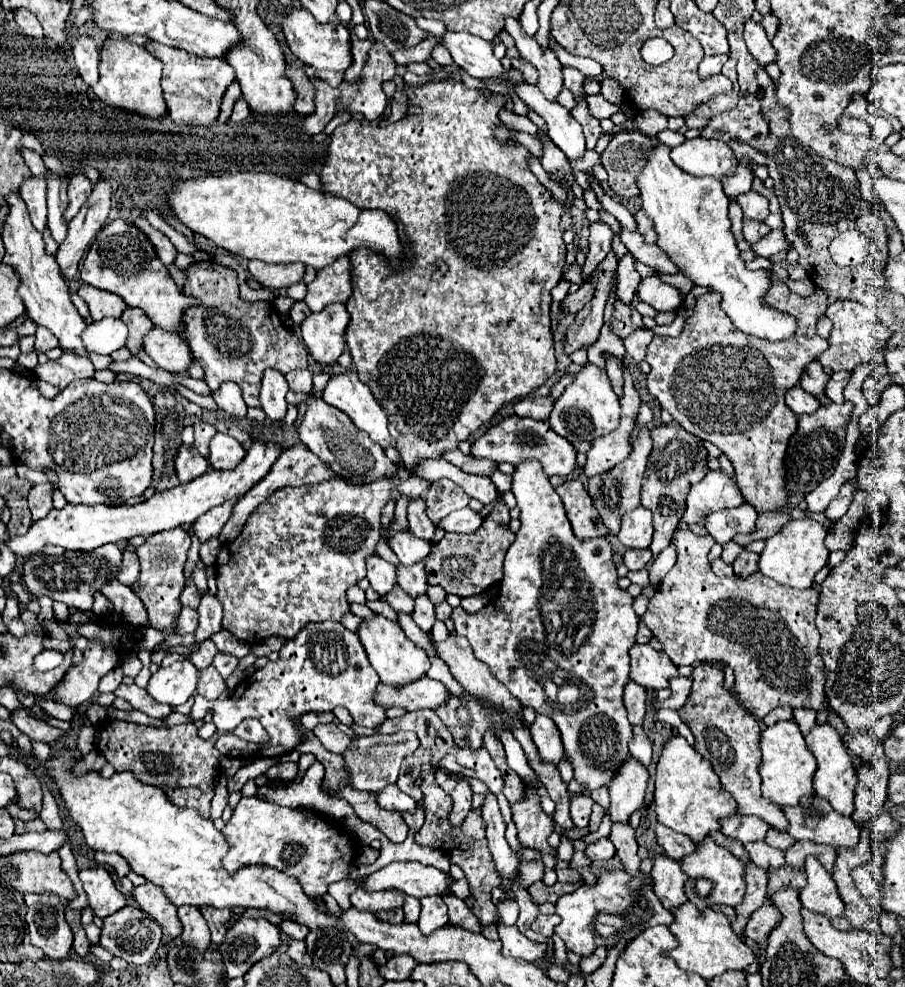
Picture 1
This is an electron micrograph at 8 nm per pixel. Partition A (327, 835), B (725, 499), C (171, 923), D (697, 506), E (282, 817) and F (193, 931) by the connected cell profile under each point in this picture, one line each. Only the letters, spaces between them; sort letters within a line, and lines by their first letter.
A E
B D
C
F

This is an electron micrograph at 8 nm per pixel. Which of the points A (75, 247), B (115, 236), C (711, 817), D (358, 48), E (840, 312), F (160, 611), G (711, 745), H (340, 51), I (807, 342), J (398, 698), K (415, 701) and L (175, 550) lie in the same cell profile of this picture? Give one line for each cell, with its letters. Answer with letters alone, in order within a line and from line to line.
A
B
C
D
E
F L
G
H
I
J K

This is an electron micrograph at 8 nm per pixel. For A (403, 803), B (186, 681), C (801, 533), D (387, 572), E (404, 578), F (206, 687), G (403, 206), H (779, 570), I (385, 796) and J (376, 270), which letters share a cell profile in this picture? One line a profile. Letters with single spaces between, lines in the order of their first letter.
A I
B
C H
D
E
F
G J

